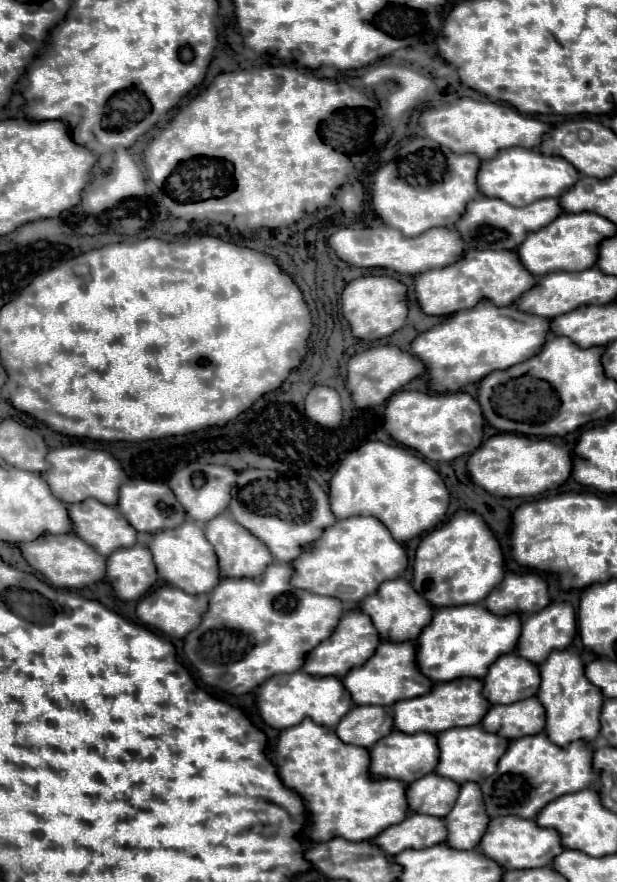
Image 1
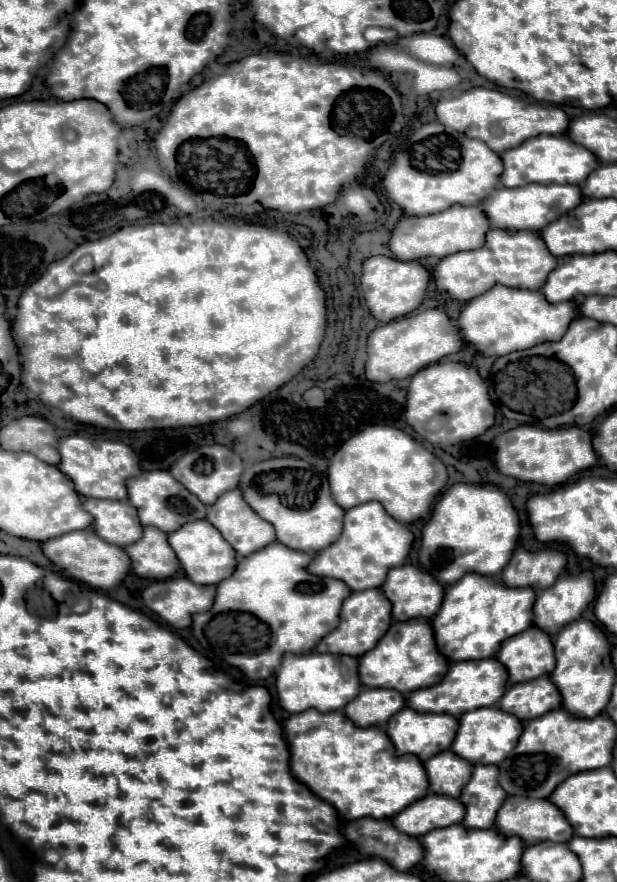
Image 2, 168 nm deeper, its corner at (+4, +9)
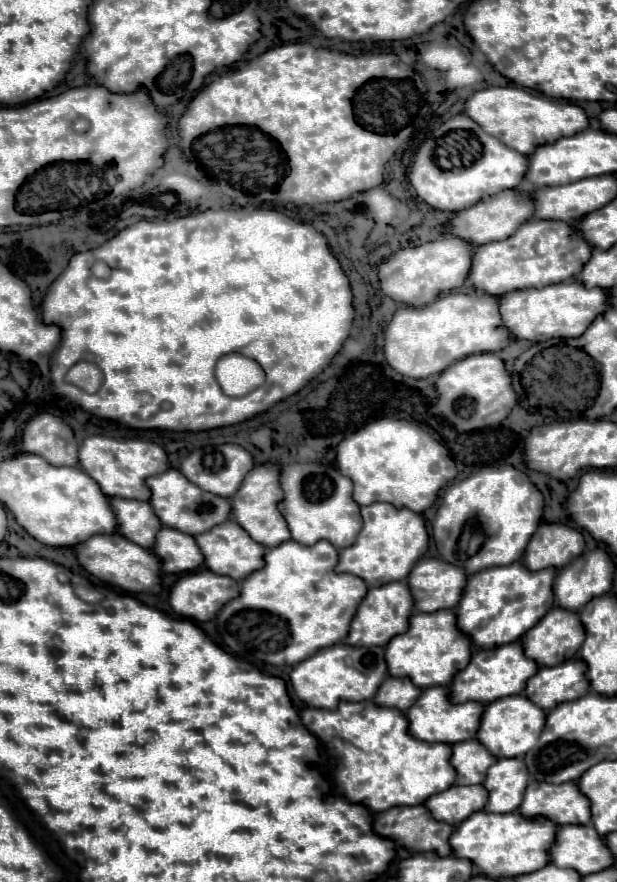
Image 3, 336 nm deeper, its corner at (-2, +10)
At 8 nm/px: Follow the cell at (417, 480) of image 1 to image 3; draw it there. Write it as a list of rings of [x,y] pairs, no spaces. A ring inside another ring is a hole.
[[[378,418],[344,438],[336,450],[336,462],[338,470],[354,484],[352,498],[356,504],[394,502],[394,506],[406,506],[414,512],[430,508],[438,492],[458,474],[446,446],[414,422],[398,418]]]

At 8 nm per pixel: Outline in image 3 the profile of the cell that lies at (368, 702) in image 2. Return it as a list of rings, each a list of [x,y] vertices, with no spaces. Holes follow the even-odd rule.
[[[388,676],[378,694],[374,696],[376,704],[380,706],[390,706],[390,708],[398,708],[400,712],[406,712],[414,702],[416,698],[420,696],[420,688],[412,684],[410,678],[394,678],[394,676]]]

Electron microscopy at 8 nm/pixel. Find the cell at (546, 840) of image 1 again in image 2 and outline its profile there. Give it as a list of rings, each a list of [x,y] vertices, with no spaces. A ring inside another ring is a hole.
[[[508,797],[504,805],[498,809],[494,829],[502,837],[520,837],[524,845],[536,845],[542,841],[554,841],[554,843],[566,843],[568,839],[574,837],[574,831],[570,823],[564,819],[564,813],[552,805],[548,799],[516,799]]]

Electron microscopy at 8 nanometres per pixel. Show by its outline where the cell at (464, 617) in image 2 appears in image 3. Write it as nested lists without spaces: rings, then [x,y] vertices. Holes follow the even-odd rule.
[[[514,562],[510,566],[492,566],[472,574],[456,608],[458,628],[480,648],[494,648],[520,640],[554,606],[554,578],[554,568],[532,572],[522,562]]]

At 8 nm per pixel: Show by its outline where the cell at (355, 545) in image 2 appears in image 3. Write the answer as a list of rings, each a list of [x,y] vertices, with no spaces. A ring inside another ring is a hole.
[[[376,502],[362,508],[362,518],[364,526],[358,534],[358,540],[356,544],[340,550],[340,562],[336,570],[356,574],[366,580],[368,586],[382,586],[394,580],[408,578],[414,562],[426,554],[430,544],[422,514],[408,508],[396,508],[394,504]]]

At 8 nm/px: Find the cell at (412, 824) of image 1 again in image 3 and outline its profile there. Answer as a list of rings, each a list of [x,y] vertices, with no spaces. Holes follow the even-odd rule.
[[[482,784],[474,786],[450,786],[426,800],[426,808],[440,822],[460,824],[470,814],[482,810],[488,802],[488,790]]]

